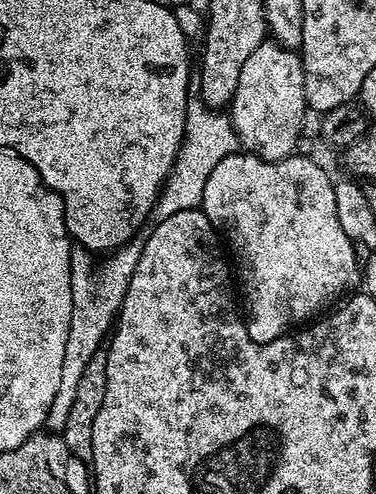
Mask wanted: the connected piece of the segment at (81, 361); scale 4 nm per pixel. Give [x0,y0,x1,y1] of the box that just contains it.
[47,234,145,430]

